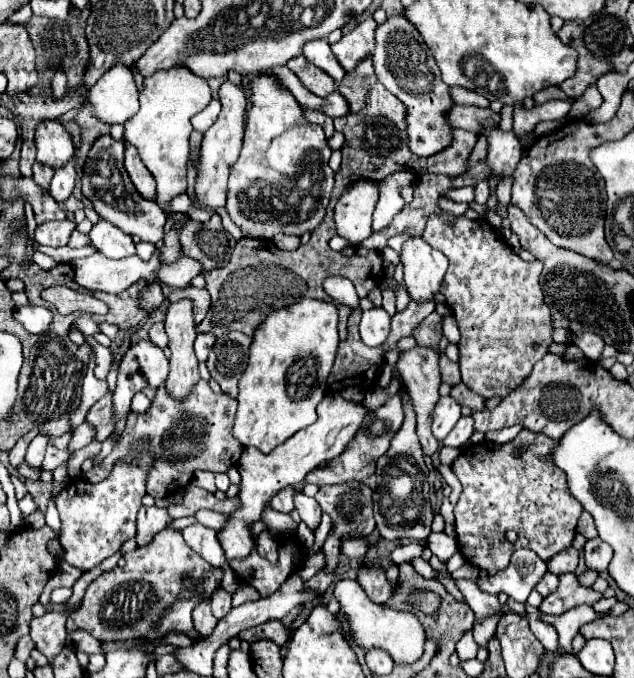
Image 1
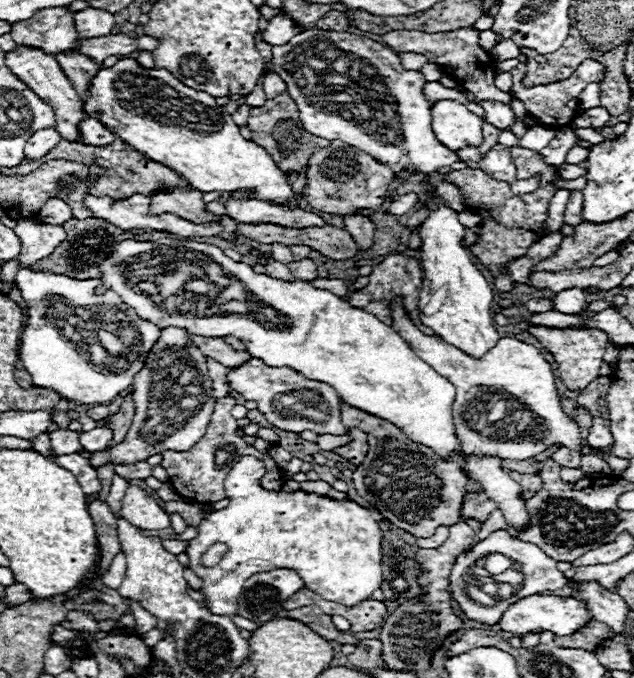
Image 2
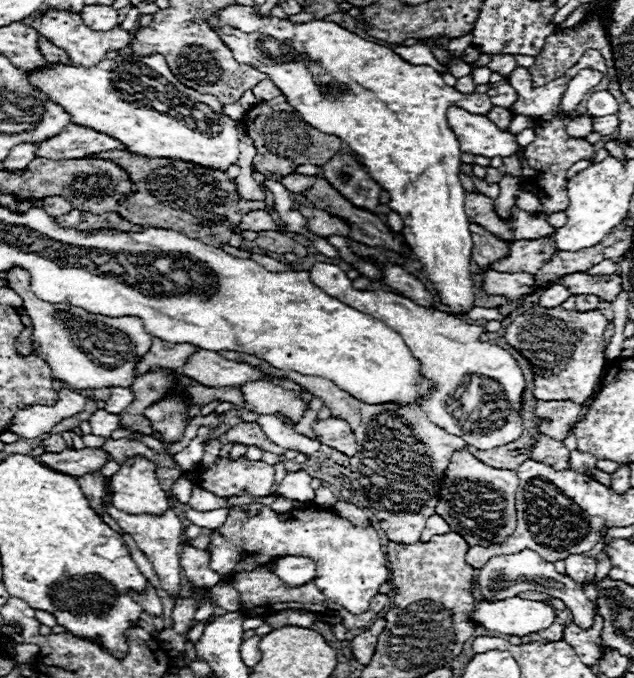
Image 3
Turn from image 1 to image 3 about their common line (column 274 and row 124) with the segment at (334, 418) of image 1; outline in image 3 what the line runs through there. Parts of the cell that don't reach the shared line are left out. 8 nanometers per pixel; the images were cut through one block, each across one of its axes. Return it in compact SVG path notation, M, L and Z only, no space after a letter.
M450 106L446 112L448 126L460 142L460 150L474 156L512 156L518 152L516 138L510 132L502 132L486 116L470 114L458 106Z

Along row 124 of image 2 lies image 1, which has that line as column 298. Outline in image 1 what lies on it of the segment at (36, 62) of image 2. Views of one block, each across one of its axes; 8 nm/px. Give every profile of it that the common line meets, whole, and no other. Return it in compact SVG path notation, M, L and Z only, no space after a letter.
M296 56L288 62L288 68L300 78L300 82L316 96L326 98L328 94L332 94L336 90L334 80L322 70L316 68L314 64L308 64L308 60L304 60L304 56Z

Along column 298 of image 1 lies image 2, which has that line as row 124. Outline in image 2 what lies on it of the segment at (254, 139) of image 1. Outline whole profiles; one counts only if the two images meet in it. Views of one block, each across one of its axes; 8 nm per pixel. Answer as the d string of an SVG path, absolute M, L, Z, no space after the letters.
M132 58L118 60L118 64L112 68L102 68L92 80L90 96L84 102L84 110L88 114L96 112L100 122L108 126L116 136L120 136L122 142L142 152L148 160L154 160L172 168L174 172L184 176L192 188L200 192L224 194L224 192L236 192L236 190L252 190L254 192L252 198L256 200L266 200L280 206L296 208L296 204L288 204L288 200L300 198L300 194L292 190L288 174L278 168L278 164L270 158L270 154L256 142L242 138L232 116L228 112L222 112L224 106L218 106L214 96L208 96L206 92L184 86L164 68L146 70Z

